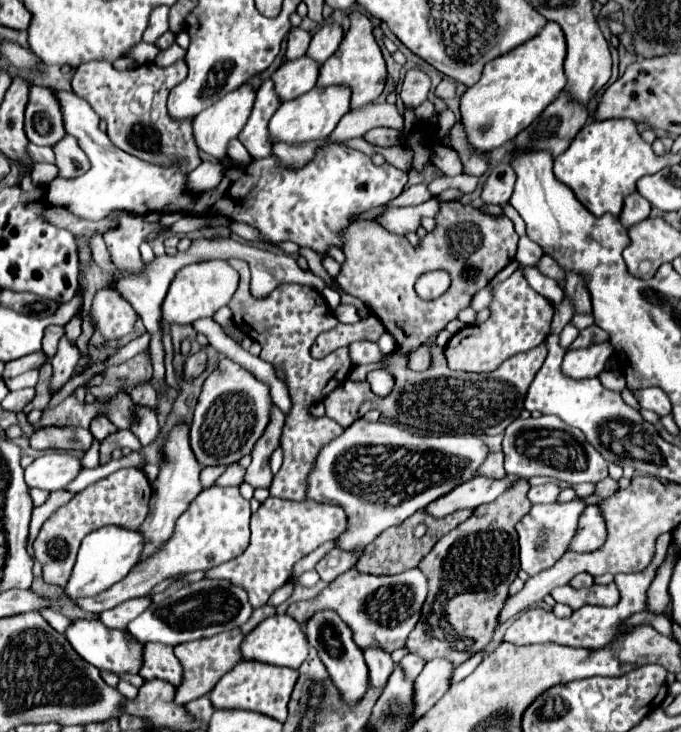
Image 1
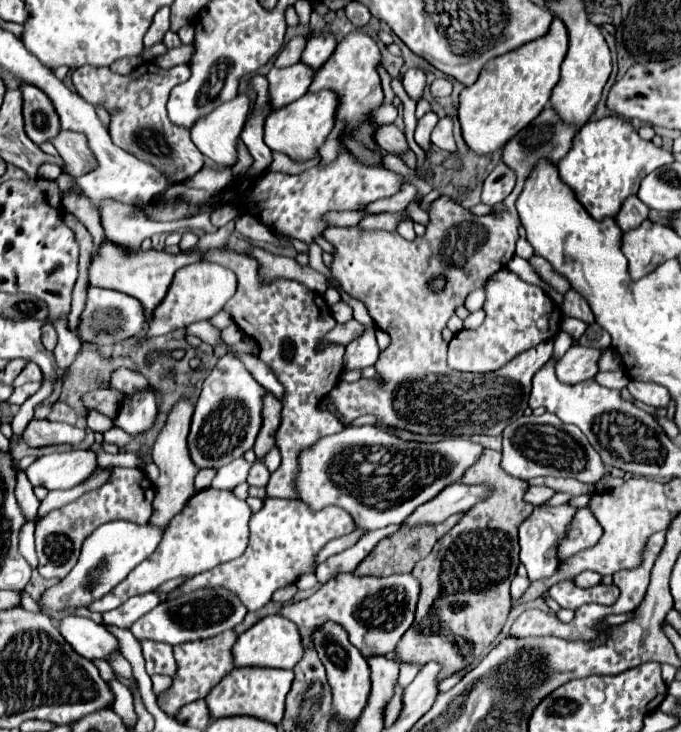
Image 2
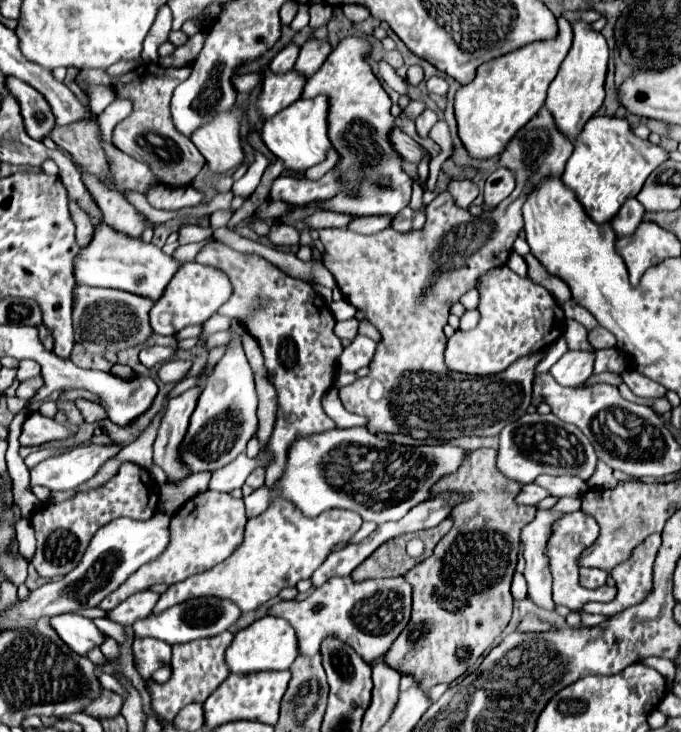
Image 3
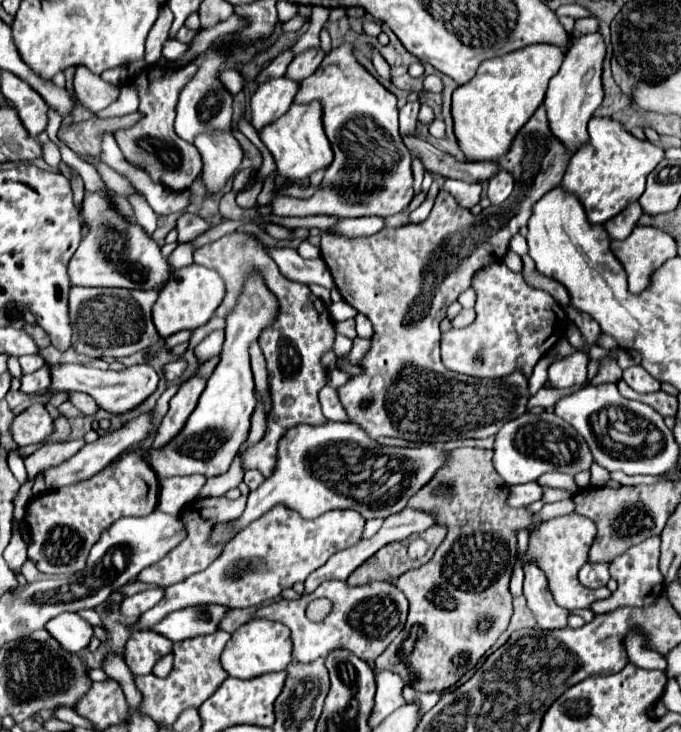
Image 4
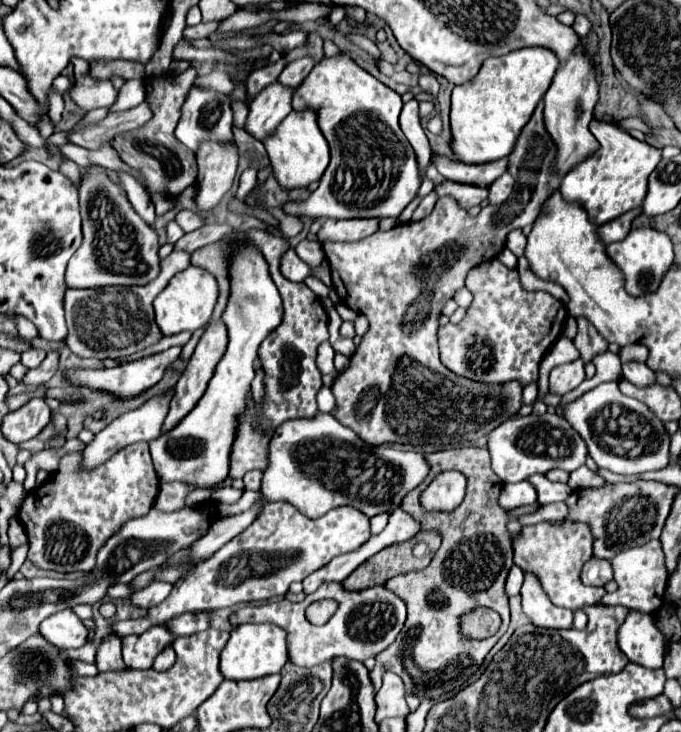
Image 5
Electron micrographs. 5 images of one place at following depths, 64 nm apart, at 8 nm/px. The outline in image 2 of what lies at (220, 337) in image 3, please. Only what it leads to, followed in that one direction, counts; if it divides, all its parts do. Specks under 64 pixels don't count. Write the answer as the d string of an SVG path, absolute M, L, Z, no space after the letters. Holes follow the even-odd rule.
M230 324L228 328L224 328L222 330L222 338L228 342L228 344L238 344L240 340L242 340L242 332L240 332L240 328L236 328L236 324Z

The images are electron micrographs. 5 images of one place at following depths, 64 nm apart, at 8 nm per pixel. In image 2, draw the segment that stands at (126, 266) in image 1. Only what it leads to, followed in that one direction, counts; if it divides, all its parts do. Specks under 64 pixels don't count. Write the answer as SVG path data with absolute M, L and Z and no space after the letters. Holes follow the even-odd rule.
M110 200L102 208L102 226L106 240L120 244L126 250L136 250L140 244L158 233L180 230L203 230L213 233L217 229L212 225L208 212L171 222L157 222L148 218L140 208L128 208L126 204L116 204Z

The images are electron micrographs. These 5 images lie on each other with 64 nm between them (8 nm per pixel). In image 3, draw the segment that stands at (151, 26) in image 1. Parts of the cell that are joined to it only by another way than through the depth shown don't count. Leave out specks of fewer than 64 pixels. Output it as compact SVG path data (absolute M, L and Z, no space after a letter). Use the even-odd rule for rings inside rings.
M160 8L146 40L144 40L144 50L142 50L142 60L144 62L158 62L158 46L162 42L166 42L168 32L170 32L170 24L172 24L172 12L170 8Z

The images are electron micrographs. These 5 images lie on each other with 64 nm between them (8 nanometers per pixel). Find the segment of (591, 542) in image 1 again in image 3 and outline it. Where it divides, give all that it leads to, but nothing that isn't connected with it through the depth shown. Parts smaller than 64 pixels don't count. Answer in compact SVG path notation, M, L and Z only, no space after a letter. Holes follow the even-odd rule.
M572 512L566 514L560 524L556 524L554 534L552 534L552 542L548 542L548 558L552 564L552 574L554 574L554 602L562 604L570 610L580 610L586 602L610 602L616 596L616 588L612 586L600 586L596 590L586 590L578 584L578 556L580 552L584 552L588 546L594 544L594 540L598 538L600 528L596 524L596 520L592 516L586 516L584 512Z

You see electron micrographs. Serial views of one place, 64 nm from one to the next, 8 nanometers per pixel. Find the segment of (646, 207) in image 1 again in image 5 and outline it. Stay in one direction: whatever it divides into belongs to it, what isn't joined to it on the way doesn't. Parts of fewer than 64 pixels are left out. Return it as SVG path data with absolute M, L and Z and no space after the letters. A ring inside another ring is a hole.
M638 206L638 208L630 210L630 212L626 212L624 216L618 216L616 220L612 220L612 222L608 222L608 224L602 224L602 226L598 228L598 234L600 234L602 242L604 242L604 244L612 244L612 242L624 240L624 238L628 236L628 232L630 232L632 220L634 220L640 212L642 212L642 208Z

